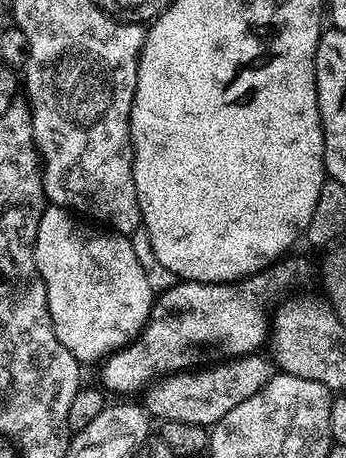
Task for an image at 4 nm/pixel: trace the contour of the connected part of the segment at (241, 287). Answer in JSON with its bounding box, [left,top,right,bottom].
[102,257,307,396]

